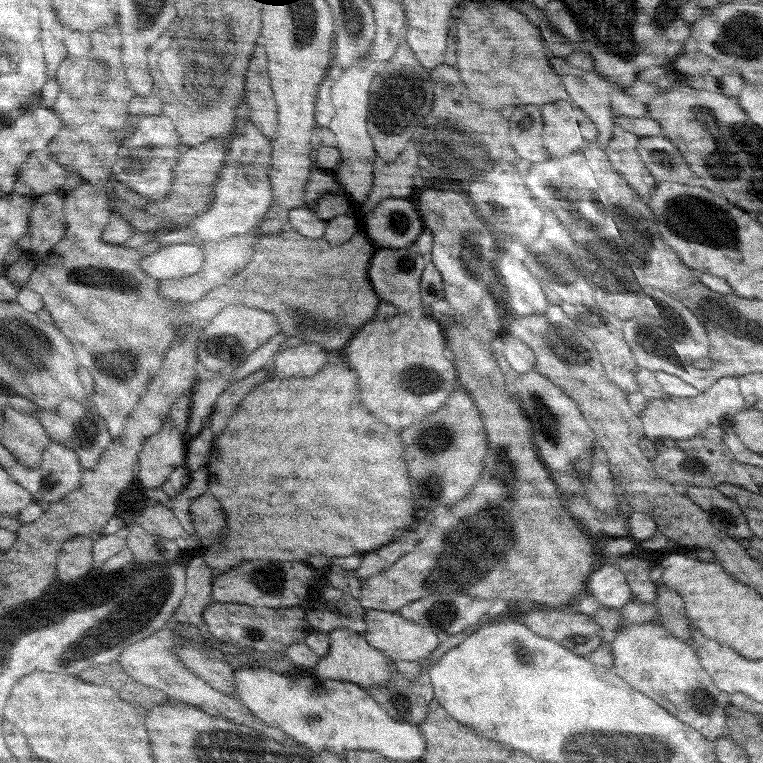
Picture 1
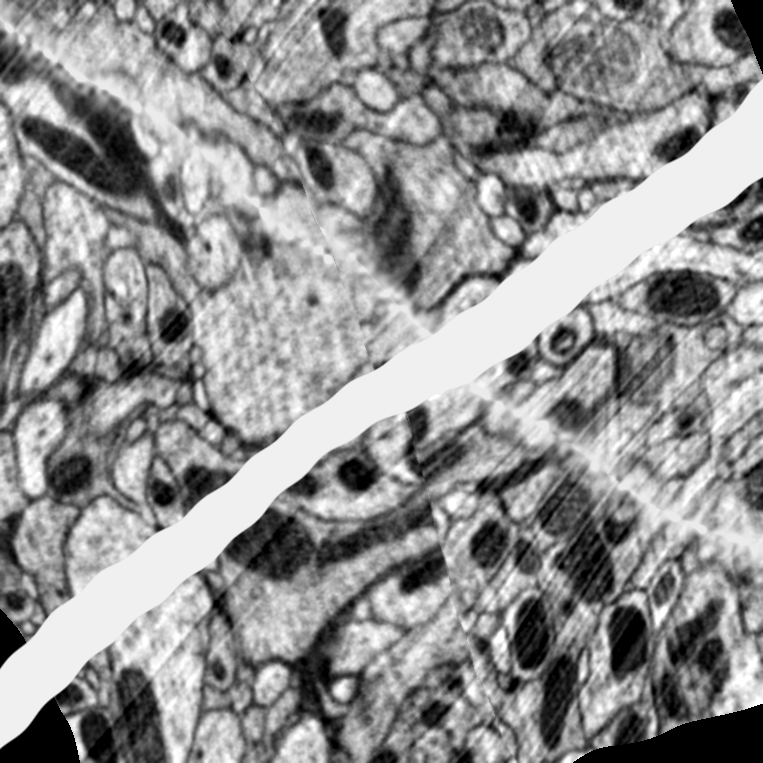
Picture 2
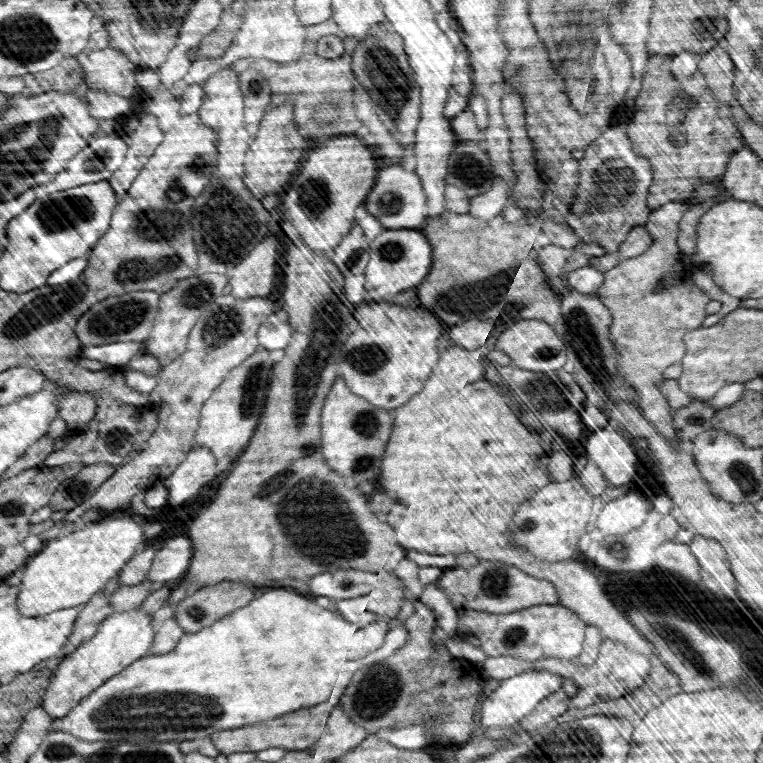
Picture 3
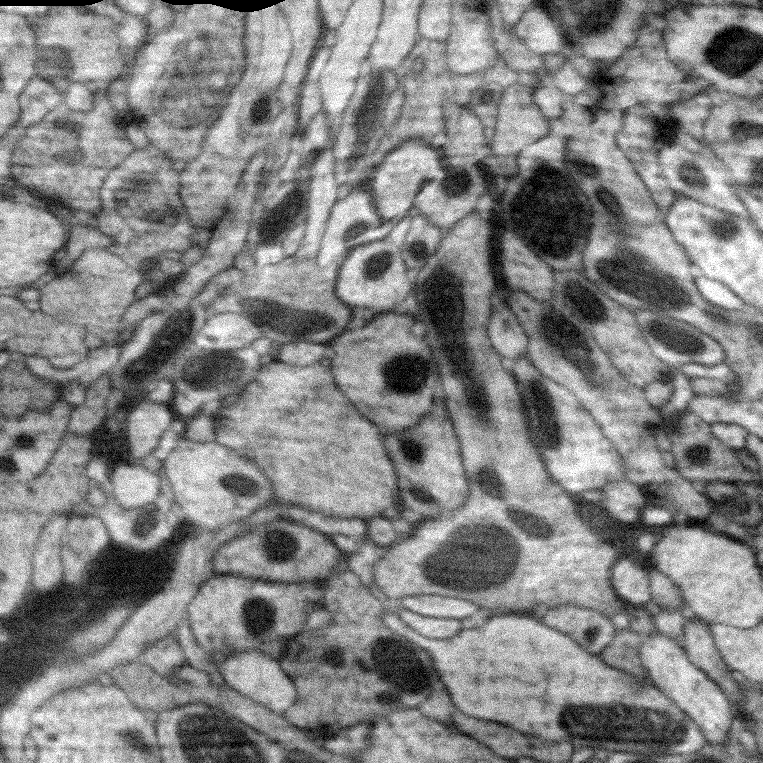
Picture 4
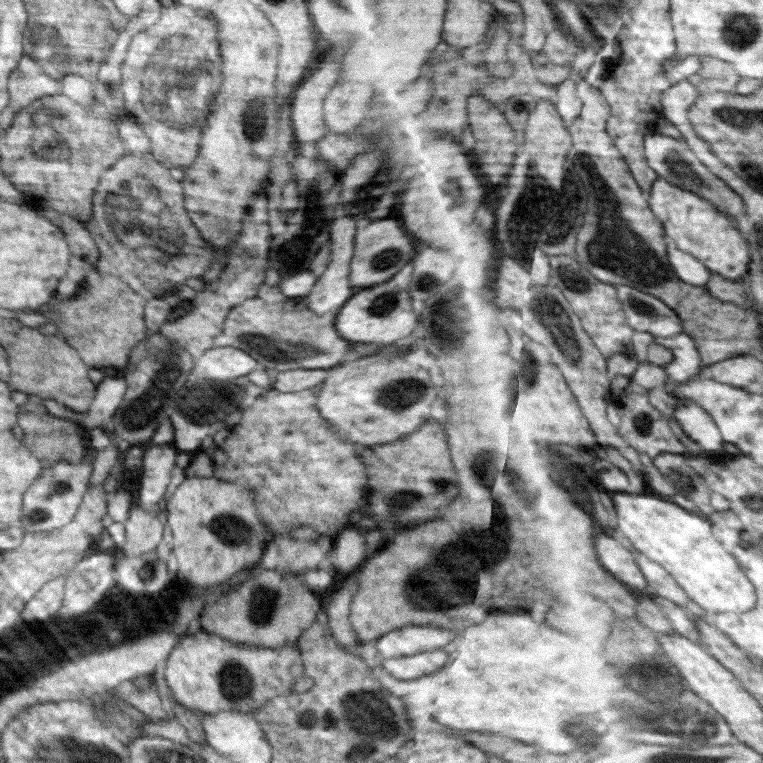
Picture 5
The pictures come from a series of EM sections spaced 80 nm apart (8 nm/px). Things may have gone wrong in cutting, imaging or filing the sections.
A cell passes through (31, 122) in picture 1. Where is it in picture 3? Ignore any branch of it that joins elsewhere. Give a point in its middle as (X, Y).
(747, 178)

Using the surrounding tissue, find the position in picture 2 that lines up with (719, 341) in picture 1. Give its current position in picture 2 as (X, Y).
(534, 696)

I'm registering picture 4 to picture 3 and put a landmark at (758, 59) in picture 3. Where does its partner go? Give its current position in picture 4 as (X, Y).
(1, 86)

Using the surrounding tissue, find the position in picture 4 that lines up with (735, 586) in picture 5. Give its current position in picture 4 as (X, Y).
(745, 604)

